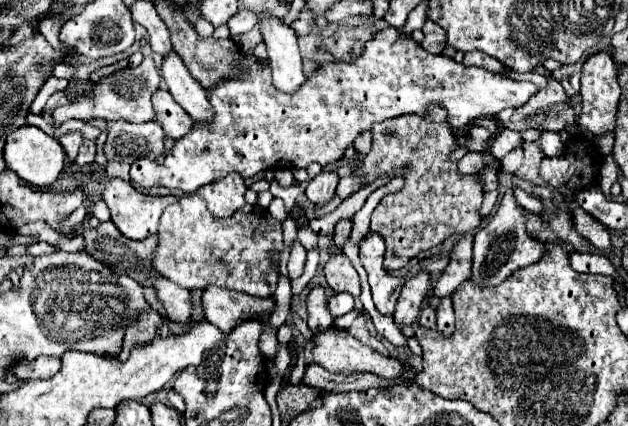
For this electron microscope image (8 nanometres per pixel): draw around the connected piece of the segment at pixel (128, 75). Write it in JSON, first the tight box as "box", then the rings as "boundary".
{"box":[54,56,161,124],"boundary":[[[150,56],[142,60],[136,68],[124,68],[94,84],[90,94],[78,96],[68,106],[56,108],[54,122],[60,124],[64,120],[88,120],[88,118],[104,118],[104,120],[126,120],[126,122],[148,122],[154,120],[156,112],[152,106],[152,94],[160,90],[161,74]]]}

